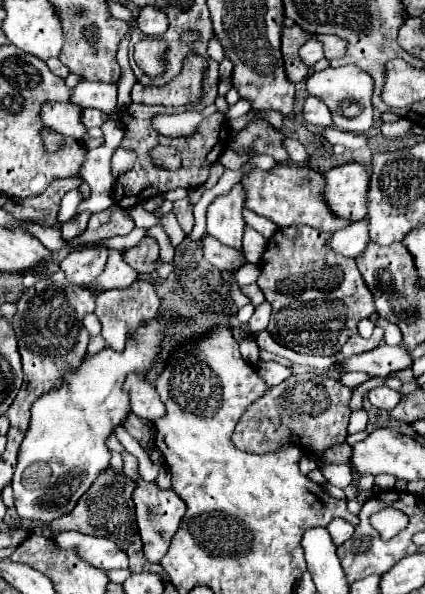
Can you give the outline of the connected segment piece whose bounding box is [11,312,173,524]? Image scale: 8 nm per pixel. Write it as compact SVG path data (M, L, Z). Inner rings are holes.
M165 312L163 320L153 318L147 324L143 324L137 332L135 338L131 338L125 346L123 352L115 352L111 348L101 350L97 356L85 356L83 366L75 374L65 374L63 386L57 390L51 390L43 394L31 408L31 424L29 430L23 438L23 444L19 448L19 458L15 466L15 474L11 480L13 494L15 494L15 510L19 518L25 520L37 520L37 522L51 522L63 514L69 514L75 506L75 502L87 492L91 486L91 480L97 478L99 472L103 472L109 466L109 448L105 444L105 438L113 434L113 428L117 424L123 424L123 418L129 410L129 398L127 392L121 390L123 378L129 372L147 372L161 350L161 332L165 326L171 322L171 314Z

